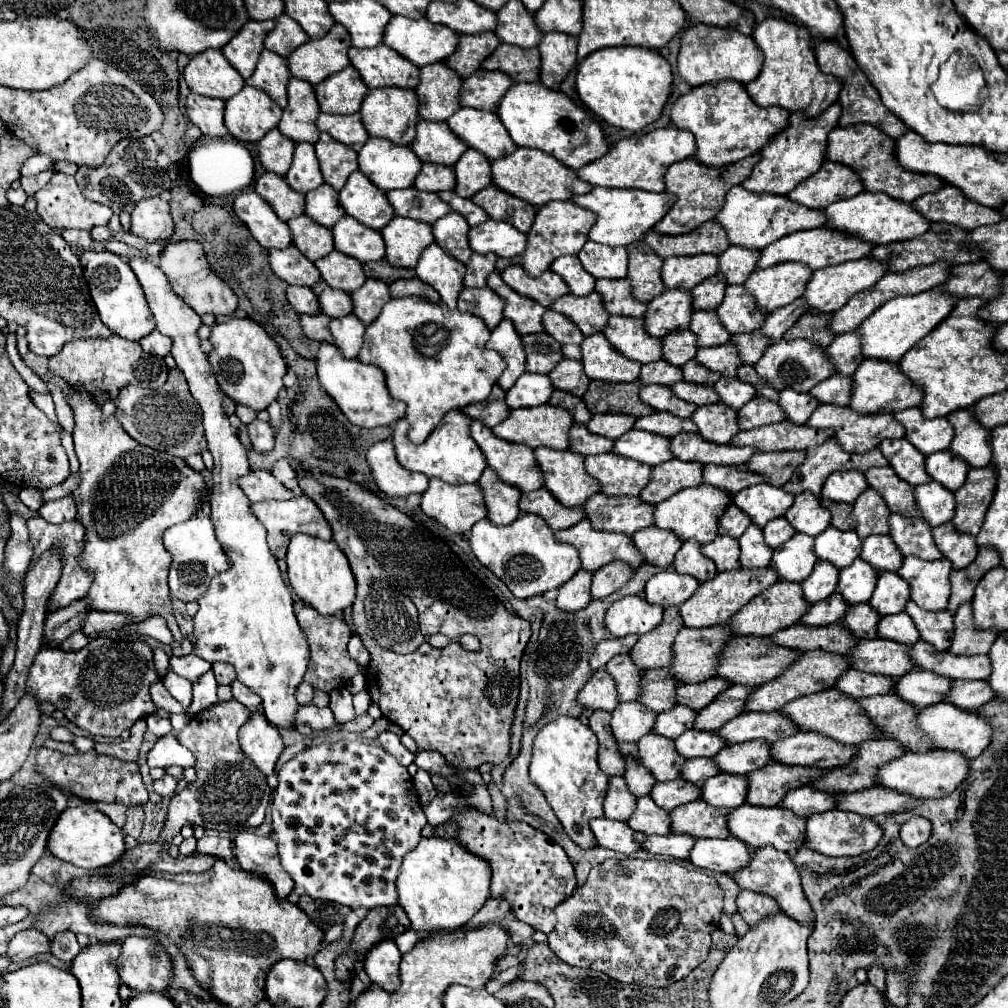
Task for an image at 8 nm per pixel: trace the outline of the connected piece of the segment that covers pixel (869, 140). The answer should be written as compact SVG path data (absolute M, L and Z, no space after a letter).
M858 123L852 127L836 127L828 135L828 159L854 169L860 175L866 191L882 191L894 199L908 201L908 203L926 193L934 193L944 185L944 181L936 175L922 175L922 173L916 175L912 171L902 169L902 165L896 159L894 143L896 141L892 137L878 131L878 127L874 127L874 125Z

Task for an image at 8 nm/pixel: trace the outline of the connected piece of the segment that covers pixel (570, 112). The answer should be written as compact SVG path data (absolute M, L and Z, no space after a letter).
M514 83L502 97L498 115L520 147L540 149L570 169L580 169L608 153L608 143L598 119L568 95L548 89L542 83Z

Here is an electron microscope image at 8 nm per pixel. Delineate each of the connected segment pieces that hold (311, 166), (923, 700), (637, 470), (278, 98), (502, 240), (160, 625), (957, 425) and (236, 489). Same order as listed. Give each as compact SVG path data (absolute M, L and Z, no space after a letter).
M296 143L292 167L284 175L284 179L298 193L308 193L324 183L312 143Z
M912 671L896 681L894 693L904 701L924 709L928 705L944 701L944 697L950 693L950 687L952 679L948 677L938 677L930 671Z
M616 453L588 455L586 471L600 481L602 493L606 495L640 495L652 477L650 465Z
M264 49L254 75L250 79L246 79L246 83L252 87L258 87L258 89L264 89L284 109L288 105L286 87L288 87L290 77L292 75L288 69L288 61L284 57L280 57L278 53Z
M488 219L468 233L470 247L476 253L494 253L498 257L516 257L526 249L526 233L506 221Z
M159 615L152 616L147 620L124 627L123 631L131 635L147 635L165 645L173 645L173 636L166 620Z
M972 409L950 413L948 419L956 431L950 449L970 467L986 467L990 463L990 431L978 425L972 415Z
M130 259L130 267L144 289L148 307L156 321L156 329L162 335L172 337L172 357L176 359L178 369L186 375L190 393L204 411L202 415L208 449L214 457L214 487L210 495L212 523L216 527L218 541L232 561L232 567L214 577L208 593L198 599L200 609L194 617L194 635L198 641L194 643L194 653L210 663L230 663L238 673L238 681L262 697L266 719L280 729L292 731L298 711L294 691L306 673L310 649L292 611L292 597L278 571L276 557L268 549L266 529L252 515L250 499L238 485L238 479L250 473L246 447L240 443L236 429L228 421L228 415L222 407L222 399L226 395L216 383L208 355L200 349L200 315L176 293L172 293L166 275L162 275L154 263L148 259Z

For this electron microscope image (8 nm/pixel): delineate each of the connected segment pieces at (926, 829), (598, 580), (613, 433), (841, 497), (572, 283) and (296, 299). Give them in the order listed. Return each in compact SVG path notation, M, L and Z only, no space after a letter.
M914 817L914 819L906 821L900 829L900 839L910 849L926 843L928 837L930 837L930 821L926 821L922 817Z
M614 561L610 565L604 565L602 569L598 569L598 573L594 573L592 597L594 599L608 597L610 593L614 593L620 587L624 587L630 581L632 575L634 575L634 569L628 563Z
M602 413L602 415L594 415L590 419L588 429L598 435L604 435L604 437L618 439L634 427L634 421L636 421L636 417L630 417L624 413Z
M850 469L850 471L836 471L832 473L824 487L822 487L822 497L832 499L832 501L844 501L844 503L854 503L860 493L868 487L868 481L864 483L864 473Z
M576 255L558 257L550 269L564 277L564 281L570 287L570 293L574 295L590 295L590 291L594 291L596 279L582 267Z
M288 287L286 297L298 313L308 313L308 315L318 315L320 313L318 297L314 295L314 291L310 287Z

